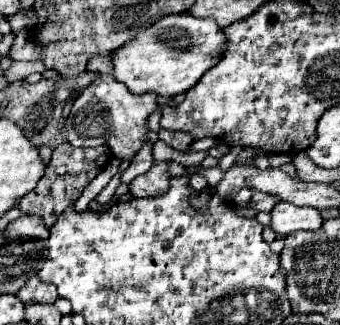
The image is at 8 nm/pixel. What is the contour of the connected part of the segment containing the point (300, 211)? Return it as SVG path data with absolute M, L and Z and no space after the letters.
M285 201L277 203L271 211L271 229L279 235L289 235L295 231L313 231L323 225L323 217L313 207L297 207Z

